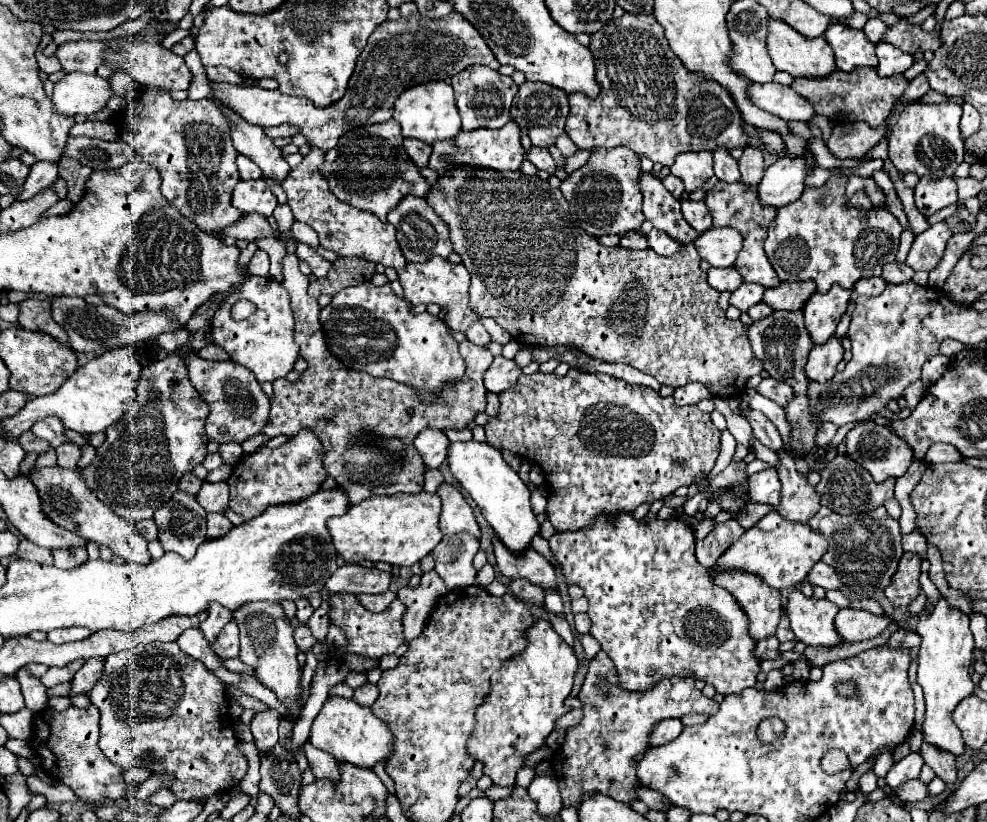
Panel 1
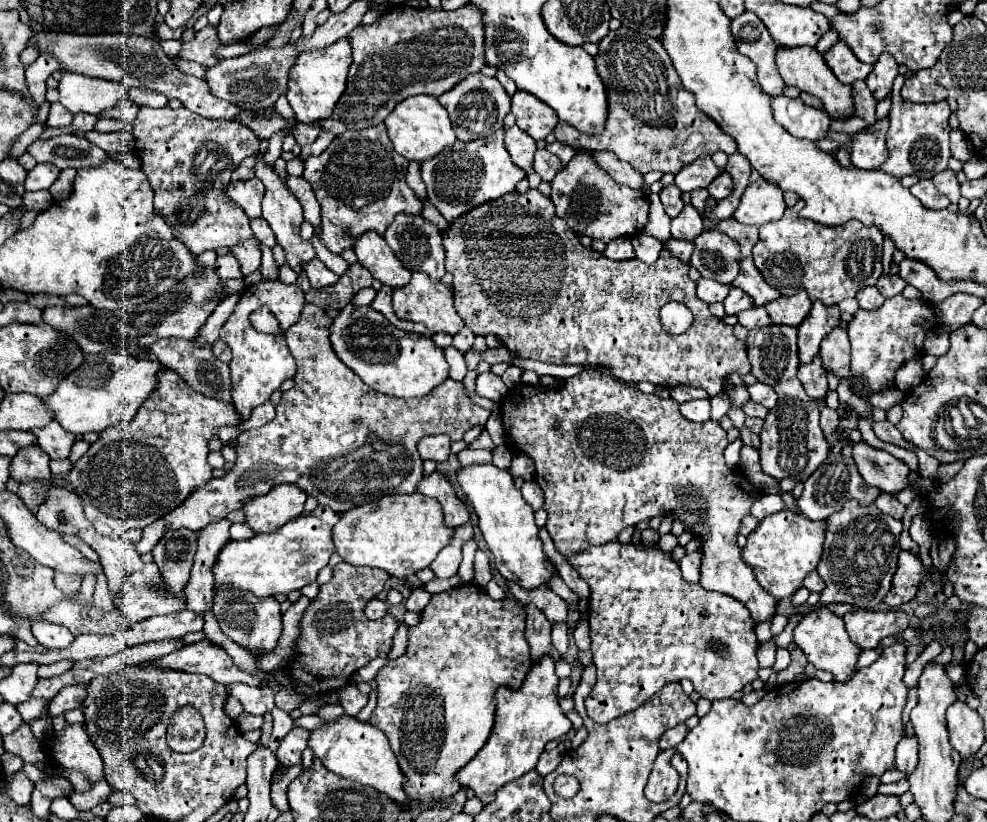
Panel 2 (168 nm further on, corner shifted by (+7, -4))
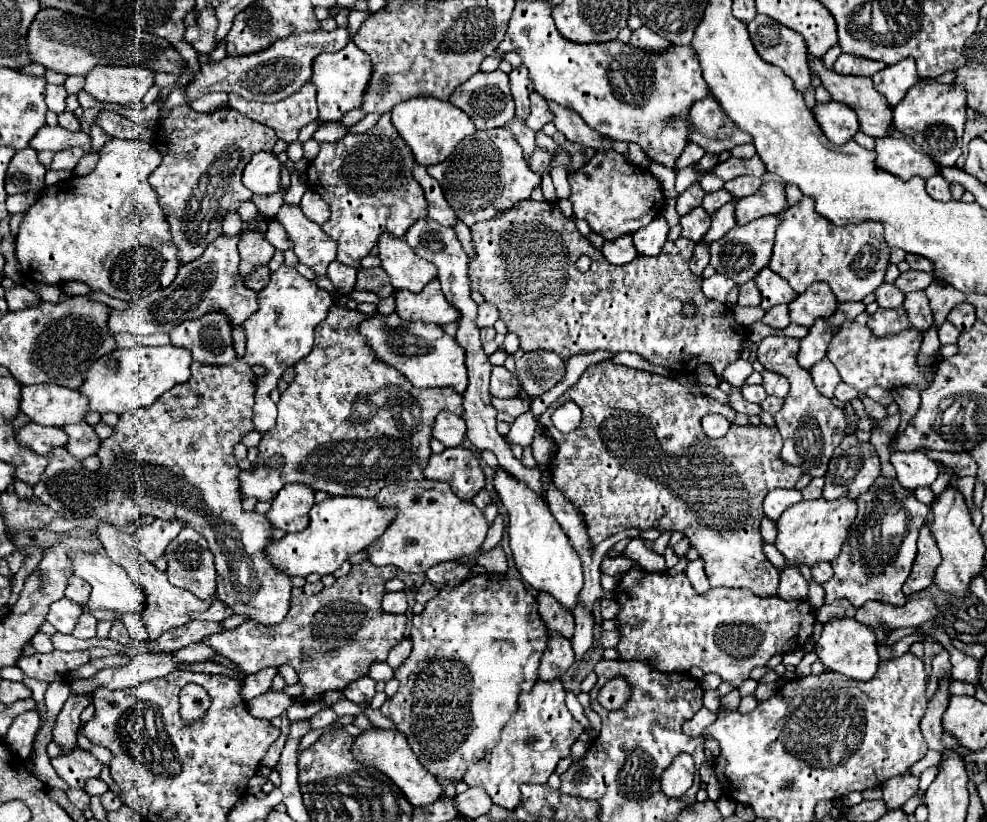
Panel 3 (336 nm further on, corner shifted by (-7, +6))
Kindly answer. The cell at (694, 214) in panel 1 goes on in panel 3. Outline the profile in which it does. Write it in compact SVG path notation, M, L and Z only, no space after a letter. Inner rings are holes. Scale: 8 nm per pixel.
M703 208L691 210L687 216L681 216L681 236L693 242L699 242L703 234L709 230L711 218Z

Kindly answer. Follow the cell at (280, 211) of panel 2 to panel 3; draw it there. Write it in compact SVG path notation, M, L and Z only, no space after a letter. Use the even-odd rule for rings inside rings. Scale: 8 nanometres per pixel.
M283 204L277 218L293 240L293 252L299 262L309 266L317 276L327 276L327 266L335 260L337 252L335 240L331 240L319 224L307 220L299 206Z

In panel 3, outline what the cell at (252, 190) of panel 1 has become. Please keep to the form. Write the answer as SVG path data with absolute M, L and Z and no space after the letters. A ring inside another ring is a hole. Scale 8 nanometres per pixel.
M257 152L243 170L243 184L253 194L275 194L279 192L281 168L275 152Z

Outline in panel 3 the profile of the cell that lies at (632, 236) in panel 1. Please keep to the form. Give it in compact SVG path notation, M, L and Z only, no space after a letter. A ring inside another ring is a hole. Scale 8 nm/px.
M627 234L627 236L621 236L619 240L605 242L603 248L601 248L601 254L605 256L605 260L607 260L609 264L623 266L623 264L631 262L631 260L637 256L637 250L635 250L635 246L633 246L633 238Z

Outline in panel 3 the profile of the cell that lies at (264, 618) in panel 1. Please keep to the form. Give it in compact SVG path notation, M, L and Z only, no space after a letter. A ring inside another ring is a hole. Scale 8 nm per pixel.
M235 358L225 366L193 362L189 382L171 388L147 408L121 414L113 436L103 440L99 448L99 474L109 486L109 502L103 508L91 512L91 516L107 520L109 524L127 524L135 520L135 512L151 514L163 520L181 520L185 526L197 530L207 540L215 556L219 600L229 604L235 614L243 618L255 620L259 624L279 624L289 612L291 578L285 572L279 572L279 568L275 568L267 556L263 556L263 548L267 548L267 544L273 540L273 526L265 514L245 512L241 508L241 470L233 456L235 444L239 444L241 438L253 430L253 394L255 376L243 358Z

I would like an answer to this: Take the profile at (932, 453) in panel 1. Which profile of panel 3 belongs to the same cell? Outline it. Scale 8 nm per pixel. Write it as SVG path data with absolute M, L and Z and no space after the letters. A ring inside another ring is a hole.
M861 396L861 402L863 402L863 406L865 406L865 412L867 412L871 418L879 420L879 418L887 416L887 410L885 410L885 406L881 406L879 402L875 402L875 400L867 398L867 396Z

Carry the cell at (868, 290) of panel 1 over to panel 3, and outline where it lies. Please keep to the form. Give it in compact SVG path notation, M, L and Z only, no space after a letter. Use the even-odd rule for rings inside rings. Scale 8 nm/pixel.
M881 284L877 290L875 290L875 296L877 296L877 304L881 308L899 308L903 304L903 292L897 290L895 284Z

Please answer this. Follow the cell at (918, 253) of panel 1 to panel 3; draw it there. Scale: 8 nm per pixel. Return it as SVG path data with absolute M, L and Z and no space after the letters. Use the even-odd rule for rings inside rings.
M907 254L905 256L905 260L909 262L909 266L913 268L913 270L923 270L923 272L933 272L933 264L927 260L927 258L923 258L923 256L915 256L915 254Z

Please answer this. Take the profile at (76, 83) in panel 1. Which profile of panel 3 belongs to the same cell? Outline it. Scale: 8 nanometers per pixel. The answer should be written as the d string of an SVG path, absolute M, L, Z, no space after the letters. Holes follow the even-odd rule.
M95 66L87 74L85 90L101 102L131 106L155 84L155 72L143 66Z

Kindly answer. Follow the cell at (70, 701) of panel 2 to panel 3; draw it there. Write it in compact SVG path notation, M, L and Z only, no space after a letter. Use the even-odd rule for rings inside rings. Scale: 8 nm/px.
M69 696L63 710L55 718L53 726L53 742L61 746L63 754L71 752L77 746L77 732L79 732L79 714L87 708L87 696Z

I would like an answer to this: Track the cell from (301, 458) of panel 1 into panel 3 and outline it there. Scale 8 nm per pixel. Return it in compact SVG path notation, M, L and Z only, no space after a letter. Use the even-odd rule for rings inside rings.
M287 484L271 502L267 518L285 532L301 532L309 524L309 510L315 504L313 490L303 484Z

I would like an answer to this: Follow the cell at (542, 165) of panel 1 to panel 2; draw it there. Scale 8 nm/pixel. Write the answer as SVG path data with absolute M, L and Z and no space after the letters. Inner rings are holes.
M517 126L505 130L505 144L507 152L511 154L513 162L525 170L527 174L533 172L533 156L537 152L537 144L533 138L529 138L525 132L521 132Z

